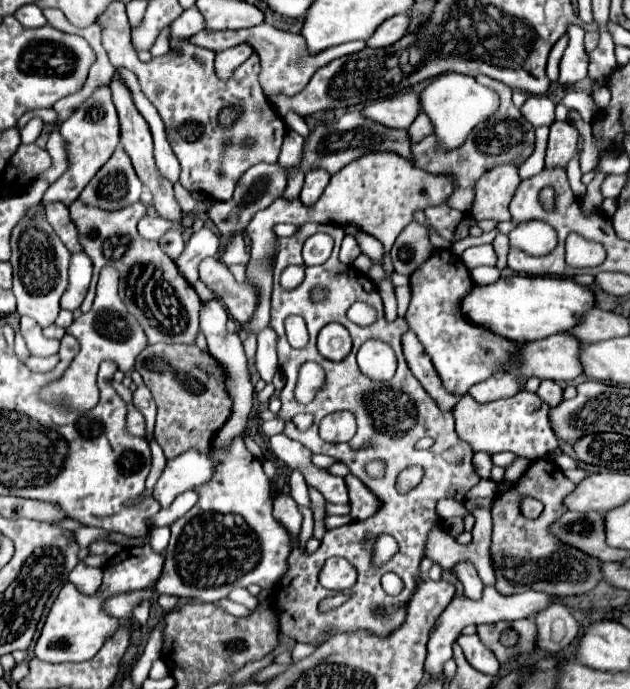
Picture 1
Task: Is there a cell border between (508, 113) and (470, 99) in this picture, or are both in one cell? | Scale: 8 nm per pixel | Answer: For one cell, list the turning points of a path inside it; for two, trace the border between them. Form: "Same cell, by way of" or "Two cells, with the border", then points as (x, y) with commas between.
Two cells, with the border (466, 140), (473, 133), (476, 126), (481, 125), (488, 118), (494, 117), (494, 114), (500, 107), (499, 94), (495, 90), (480, 84), (475, 77)

